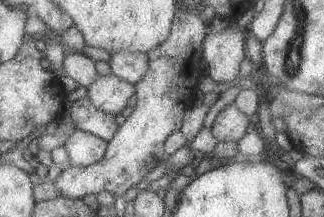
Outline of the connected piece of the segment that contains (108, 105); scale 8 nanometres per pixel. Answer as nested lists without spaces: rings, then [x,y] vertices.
[[[101,74],[88,89],[88,96],[102,112],[116,115],[135,94],[135,85],[122,82],[117,76]]]

